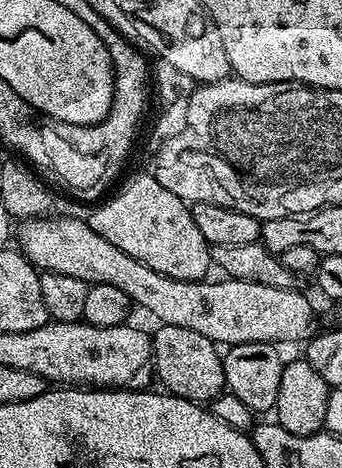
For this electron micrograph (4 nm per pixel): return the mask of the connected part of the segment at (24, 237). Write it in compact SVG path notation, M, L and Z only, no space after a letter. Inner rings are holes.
M33 217L22 222L17 229L18 248L24 257L40 271L73 275L73 279L81 279L91 285L108 284L125 291L131 300L132 306L148 309L159 325L172 325L173 327L189 327L189 331L198 331L205 335L205 339L214 341L220 347L230 347L241 343L269 343L278 346L279 341L306 342L315 336L315 309L305 294L299 293L298 288L282 289L281 287L265 287L265 283L249 283L241 279L219 279L223 281L186 281L173 279L169 275L161 275L153 271L145 263L133 259L133 255L125 255L121 247L113 247L109 239L101 239L97 231L93 231L86 220L79 217Z

